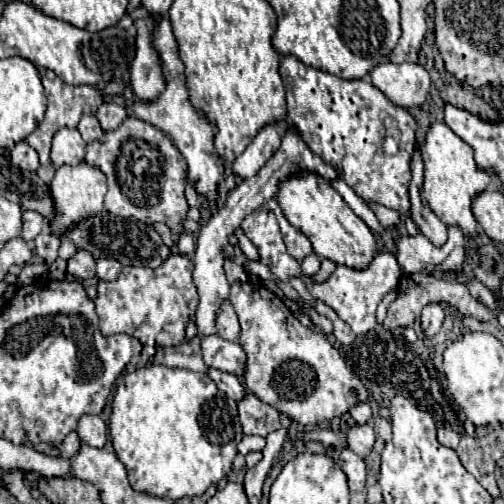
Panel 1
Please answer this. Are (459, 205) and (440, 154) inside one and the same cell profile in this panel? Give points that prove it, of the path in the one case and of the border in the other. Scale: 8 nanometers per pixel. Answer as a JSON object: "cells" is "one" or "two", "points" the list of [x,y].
{"cells":"one","points":[[460,203]]}

